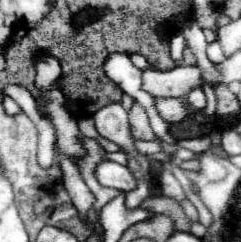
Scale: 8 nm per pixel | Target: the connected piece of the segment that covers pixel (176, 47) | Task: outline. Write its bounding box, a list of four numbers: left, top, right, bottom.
[170,33,186,65]

